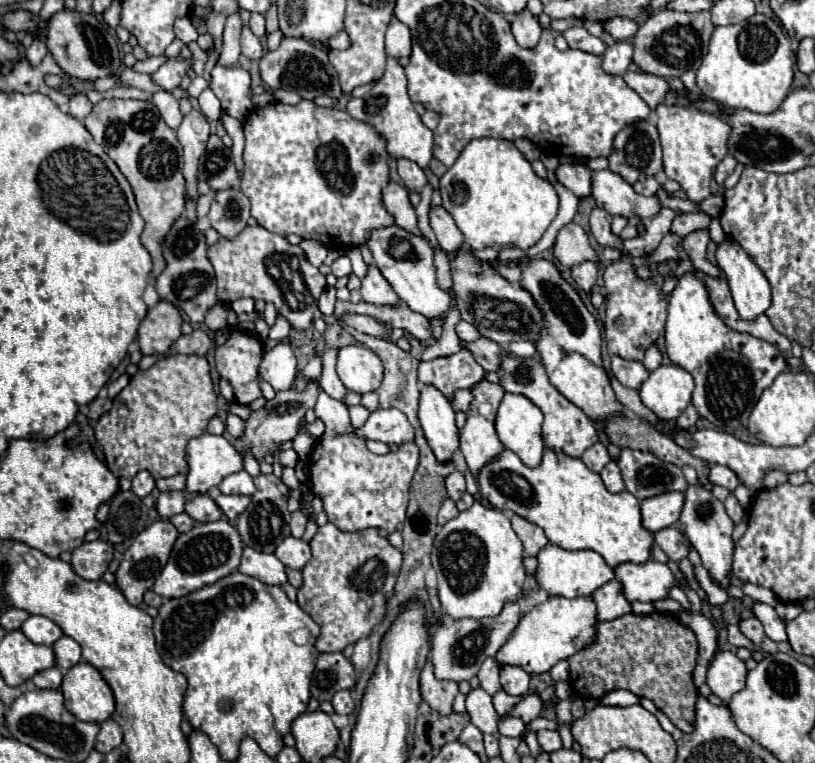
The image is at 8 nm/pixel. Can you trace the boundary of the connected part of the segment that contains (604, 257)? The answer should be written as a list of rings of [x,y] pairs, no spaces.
[[[568,223],[560,229],[554,243],[554,255],[566,267],[576,267],[584,261],[592,261],[592,263],[618,261],[622,257],[622,253],[612,247],[604,247],[600,253],[594,251],[590,247],[586,231],[576,223]]]

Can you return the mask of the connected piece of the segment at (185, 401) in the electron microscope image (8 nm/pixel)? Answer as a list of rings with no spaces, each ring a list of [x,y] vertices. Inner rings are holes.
[[[174,353],[158,363],[154,363],[146,371],[138,371],[130,377],[130,383],[116,395],[110,413],[104,413],[96,427],[96,441],[104,449],[106,465],[116,477],[132,479],[138,471],[146,469],[154,479],[172,477],[176,473],[186,473],[186,445],[192,437],[200,437],[206,433],[208,421],[216,415],[216,393],[210,379],[210,365],[204,355],[182,355]]]

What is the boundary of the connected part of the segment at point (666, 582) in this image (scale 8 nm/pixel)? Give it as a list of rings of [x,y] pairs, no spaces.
[[[654,559],[642,565],[622,563],[614,567],[614,579],[620,581],[622,593],[628,601],[666,599],[668,589],[678,585],[672,571]]]

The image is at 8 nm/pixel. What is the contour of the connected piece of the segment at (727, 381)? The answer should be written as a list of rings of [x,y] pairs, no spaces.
[[[686,273],[678,281],[676,289],[670,295],[668,321],[666,321],[666,351],[674,365],[686,369],[694,377],[692,405],[696,407],[698,415],[708,419],[716,429],[726,431],[726,433],[734,433],[736,427],[740,427],[740,425],[746,427],[750,411],[754,409],[762,391],[772,385],[776,375],[788,371],[786,357],[776,345],[762,341],[758,337],[752,337],[748,333],[732,331],[724,325],[724,321],[714,313],[714,309],[708,301],[706,287],[702,285],[702,281],[698,281],[698,277],[694,273]]]

